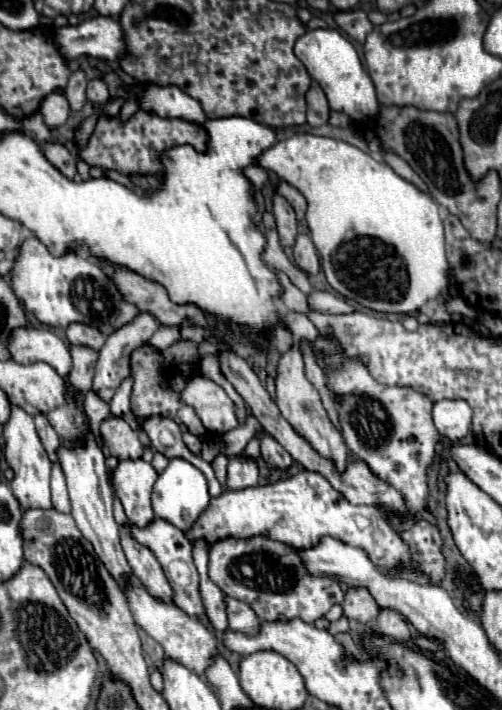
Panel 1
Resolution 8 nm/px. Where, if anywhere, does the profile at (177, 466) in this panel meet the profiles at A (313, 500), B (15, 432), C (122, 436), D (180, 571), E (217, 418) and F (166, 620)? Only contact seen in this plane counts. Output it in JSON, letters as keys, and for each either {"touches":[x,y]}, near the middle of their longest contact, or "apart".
{"A":{"touches":[199,515]},"B":"apart","C":"apart","D":{"touches":[170,523]},"E":"apart","F":"apart"}

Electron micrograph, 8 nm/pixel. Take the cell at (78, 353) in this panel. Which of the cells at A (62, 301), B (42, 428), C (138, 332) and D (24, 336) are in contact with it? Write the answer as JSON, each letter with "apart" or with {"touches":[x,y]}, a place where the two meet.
{"A":"apart","B":"apart","C":{"touches":[94,369]},"D":{"touches":[71,359]}}

